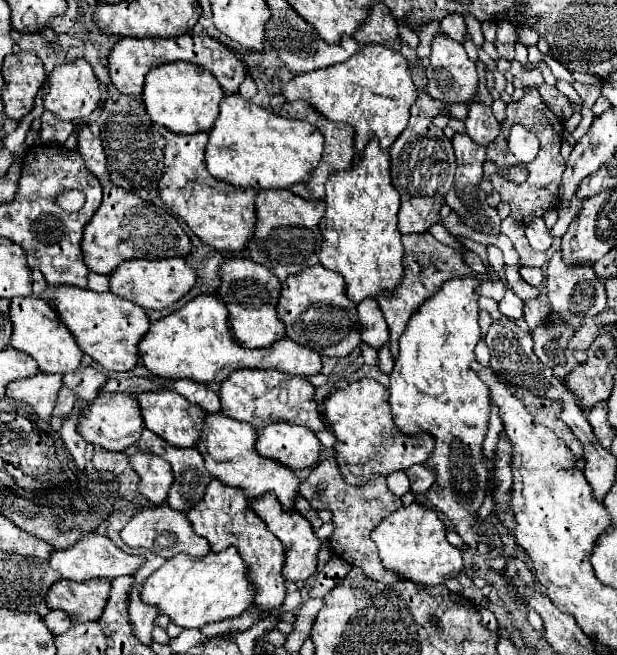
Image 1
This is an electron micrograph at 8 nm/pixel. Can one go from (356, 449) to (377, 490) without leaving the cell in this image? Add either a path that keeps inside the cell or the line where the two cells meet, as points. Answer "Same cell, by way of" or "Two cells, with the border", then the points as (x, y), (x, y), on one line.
Two cells, with the border (334, 457), (347, 485), (359, 486), (362, 485), (362, 482), (369, 482), (374, 476), (386, 478)

